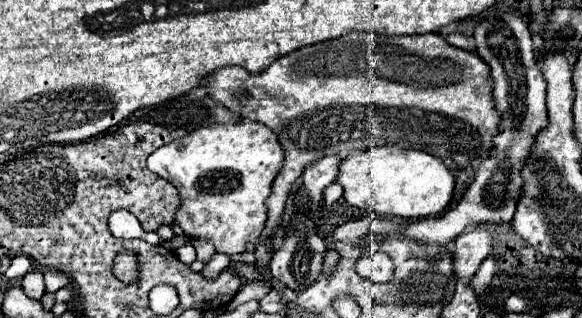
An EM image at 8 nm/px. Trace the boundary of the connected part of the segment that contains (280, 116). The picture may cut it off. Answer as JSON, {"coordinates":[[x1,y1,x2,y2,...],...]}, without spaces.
{"coordinates":[[352,31,338,39,306,45,304,49,296,49,296,53,278,57,260,73,248,73,246,69,236,65,220,67,218,71,204,77,202,85,208,91,210,99,222,103,234,115,240,113,240,117,244,119,252,119,270,127,284,149,284,165,274,179,272,195,266,201,268,221,254,251,258,269,268,269,272,259,268,237,272,237,282,221,284,201,292,183,312,161,320,161,320,157,328,157,340,151,348,153,362,151,374,145,398,145,404,149,420,149,440,159,452,159,458,169,468,169,478,165,492,153,494,145,488,145,488,141,500,131,502,117,502,113,494,105,492,73,486,61,480,59,476,51,466,51,450,45,440,33,388,37]]}

